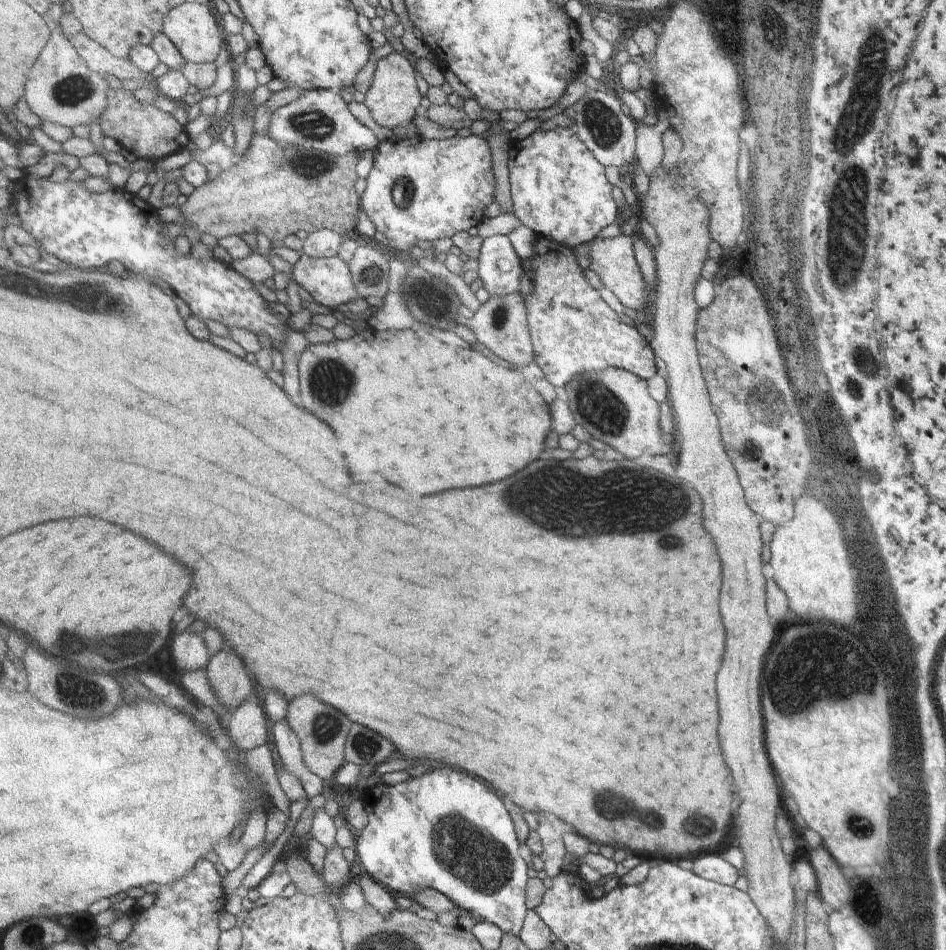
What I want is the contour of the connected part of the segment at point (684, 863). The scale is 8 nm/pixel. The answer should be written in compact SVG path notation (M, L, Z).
M714 851L706 852L706 854L699 853L693 859L681 859L679 863L682 867L694 871L702 878L731 887L734 887L740 876L734 866Z

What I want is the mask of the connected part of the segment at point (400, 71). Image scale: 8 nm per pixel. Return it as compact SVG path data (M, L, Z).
M394 51L387 57L379 60L379 67L375 72L375 79L370 91L367 92L365 104L370 108L374 119L380 126L388 129L398 129L400 126L414 124L418 108L422 106L422 92L418 88L418 74L415 60L411 60Z

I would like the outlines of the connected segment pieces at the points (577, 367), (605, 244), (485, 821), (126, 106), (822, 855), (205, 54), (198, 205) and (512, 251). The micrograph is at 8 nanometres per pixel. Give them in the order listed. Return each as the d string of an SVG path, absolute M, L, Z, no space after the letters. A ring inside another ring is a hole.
M536 235L534 244L534 290L526 296L526 308L530 328L532 328L532 340L534 352L540 369L546 375L547 380L562 393L574 382L574 378L588 374L588 372L602 372L606 368L622 367L645 378L654 378L658 374L655 350L651 343L646 340L644 333L634 325L624 322L619 315L604 300L600 290L590 284L586 270L578 263L574 249L564 244L548 240L546 236Z
M622 233L612 238L596 238L590 241L589 254L591 260L591 270L598 272L602 276L602 281L610 290L613 290L618 298L631 309L641 311L650 300L655 299L654 289L647 284L644 273L639 265L637 254L635 253L636 235L626 235Z
M446 766L396 786L381 783L369 788L365 798L370 825L362 832L355 848L371 876L398 892L408 892L409 896L412 890L434 888L472 916L488 920L508 934L522 934L530 912L527 904L530 866L520 854L523 844L510 810L488 784L472 774Z
M125 87L108 88L108 108L100 118L105 136L116 140L136 158L151 161L162 160L165 156L190 149L192 140L186 126L182 126L172 114L164 112L161 108L140 102L134 91Z
M816 847L808 854L809 863L817 876L816 892L821 896L829 911L840 910L849 901L850 886L847 873L841 870L837 862L824 848Z
M199 3L176 6L169 17L166 18L165 34L168 34L174 44L179 47L184 58L194 63L214 63L220 58L222 48L224 48L222 30L216 24L214 14L210 12L208 6Z
M267 129L263 133L256 132L256 134L254 134L254 148L250 150L250 154L248 154L246 158L239 158L239 163L234 164L230 170L224 170L224 172L222 172L216 180L212 180L209 184L206 184L206 186L198 188L196 193L190 197L189 202L183 206L184 216L188 218L188 222L190 222L190 220L194 220L194 222L196 222L196 226L200 228L200 232L202 232L202 234L212 234L218 240L227 238L231 235L242 237L243 234L255 234L257 238L260 238L258 235L263 234L271 243L285 246L286 238L290 238L292 234L298 234L300 231L307 231L309 234L312 234L323 229L330 229L349 238L352 235L355 235L357 231L362 210L362 197L358 194L358 190L356 190L356 184L358 184L358 180L361 178L358 172L360 162L361 155L354 154L354 152L338 156L325 151L300 148L300 146L284 146L284 148L282 148L282 146L276 142L276 138L272 138L270 130Z
M508 235L487 238L479 260L481 280L491 296L521 294L524 261Z

